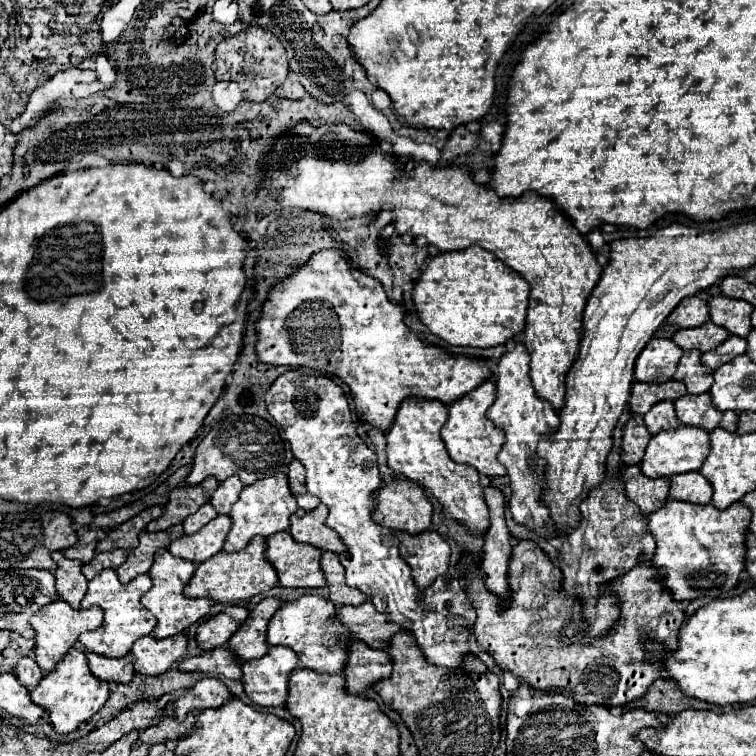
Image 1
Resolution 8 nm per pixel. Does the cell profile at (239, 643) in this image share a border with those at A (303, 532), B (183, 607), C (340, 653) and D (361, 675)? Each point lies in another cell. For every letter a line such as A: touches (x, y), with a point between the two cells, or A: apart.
A: apart
B: apart
C: touches (267, 625)
D: apart

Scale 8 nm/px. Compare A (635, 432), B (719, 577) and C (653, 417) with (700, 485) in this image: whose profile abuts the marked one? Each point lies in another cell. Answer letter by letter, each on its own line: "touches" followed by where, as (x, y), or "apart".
A: apart
B: touches (689, 502)
C: apart

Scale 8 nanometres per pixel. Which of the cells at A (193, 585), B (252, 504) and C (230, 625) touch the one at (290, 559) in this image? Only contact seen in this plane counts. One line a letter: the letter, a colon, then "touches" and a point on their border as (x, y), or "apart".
A: touches (269, 562)
B: touches (276, 532)
C: apart

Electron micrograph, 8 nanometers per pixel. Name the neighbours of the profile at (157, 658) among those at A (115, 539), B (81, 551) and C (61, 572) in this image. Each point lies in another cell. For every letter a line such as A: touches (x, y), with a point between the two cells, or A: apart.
A: apart
B: apart
C: apart

